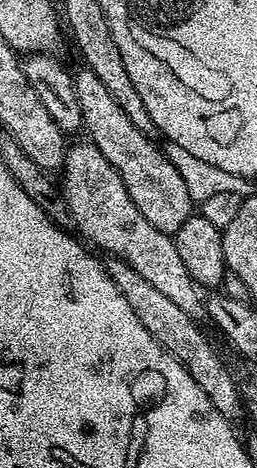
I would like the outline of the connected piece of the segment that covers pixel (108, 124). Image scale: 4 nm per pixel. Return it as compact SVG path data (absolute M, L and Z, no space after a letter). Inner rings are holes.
M83 66L80 69L79 72L76 71L74 73L74 86L77 99L79 100L82 125L86 128L86 131L89 130L88 139L90 143L100 150L109 164L116 168L121 176L121 180L123 180L123 184L127 188L127 192L129 192L133 202L135 202L143 217L147 219L147 222L161 231L161 233L170 236L176 234L179 228L183 226L184 221L195 210L195 200L193 202L186 180L181 176L176 166L169 159L165 158L162 152L151 143L153 142L152 137L140 132L139 128L136 128L135 124L131 123L127 114L123 112L123 108L119 107L119 104L107 92L107 88L100 83L99 76L96 76L95 72L91 72L89 67Z

